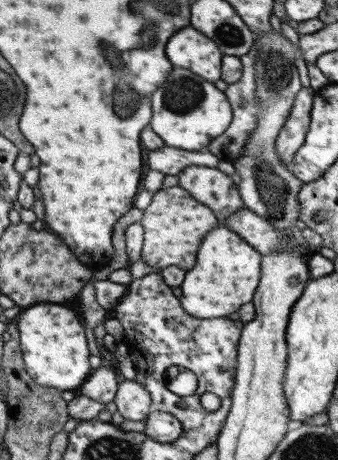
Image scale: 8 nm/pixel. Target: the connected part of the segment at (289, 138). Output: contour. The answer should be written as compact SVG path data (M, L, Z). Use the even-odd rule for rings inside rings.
M311 87L302 88L296 95L291 112L278 136L275 148L279 161L286 167L293 166L295 152L304 144L305 134L310 126L310 109L315 92Z

